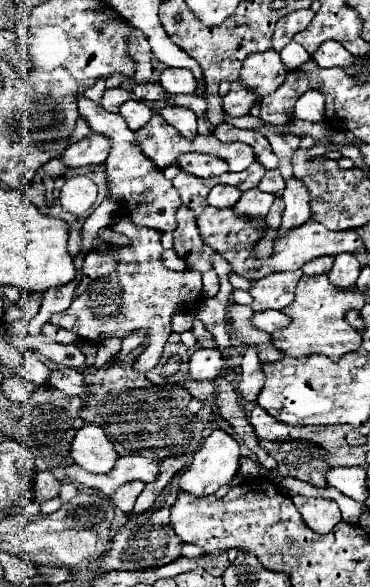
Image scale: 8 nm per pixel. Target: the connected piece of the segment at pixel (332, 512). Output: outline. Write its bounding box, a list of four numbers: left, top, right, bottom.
[293,495,341,535]

